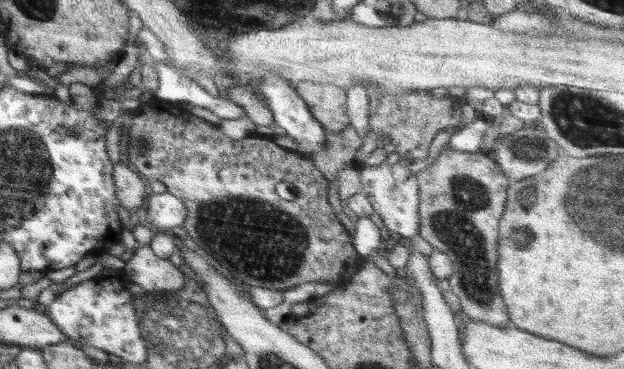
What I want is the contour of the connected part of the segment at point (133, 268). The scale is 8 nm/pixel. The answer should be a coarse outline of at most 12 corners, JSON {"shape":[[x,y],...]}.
{"shape":[[150,245],[125,262],[130,282],[148,291],[178,290],[186,271]]}

